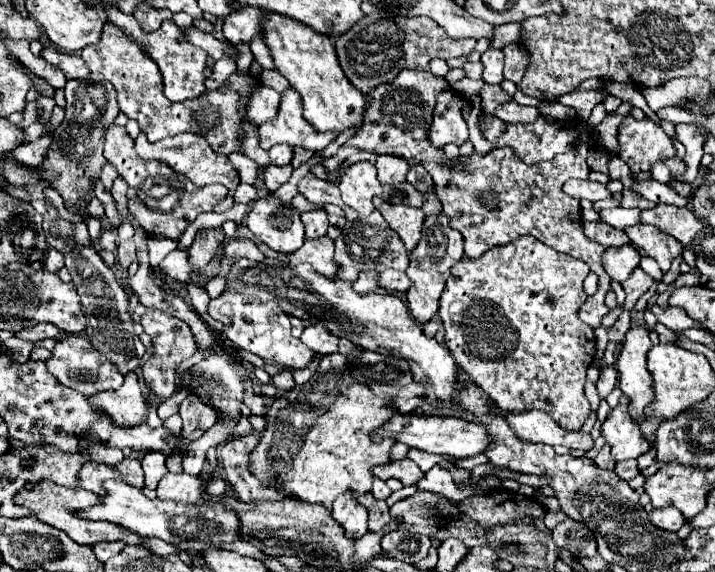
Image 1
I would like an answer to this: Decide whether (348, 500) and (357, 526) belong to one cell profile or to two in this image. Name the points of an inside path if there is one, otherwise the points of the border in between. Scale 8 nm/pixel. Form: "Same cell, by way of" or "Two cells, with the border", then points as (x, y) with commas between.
Same cell, by way of (356, 513)

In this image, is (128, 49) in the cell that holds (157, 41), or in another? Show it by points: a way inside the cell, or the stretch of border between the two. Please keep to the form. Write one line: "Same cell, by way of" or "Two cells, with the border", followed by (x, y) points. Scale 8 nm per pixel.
Two cells, with the border (108, 22), (122, 27), (131, 37), (134, 37), (140, 48), (144, 49), (151, 56), (151, 59), (157, 63), (162, 75), (163, 93), (165, 96)

